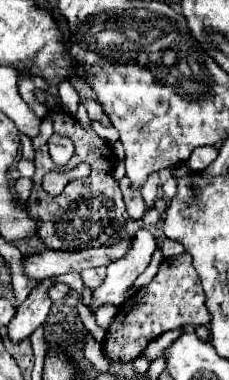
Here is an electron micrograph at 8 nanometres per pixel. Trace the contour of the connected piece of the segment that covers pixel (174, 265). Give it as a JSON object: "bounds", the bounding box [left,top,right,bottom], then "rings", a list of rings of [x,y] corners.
{"bounds":[105,252,209,360],"rings":[[[183,252],[181,256],[165,258],[159,266],[157,276],[151,280],[149,286],[141,288],[135,292],[131,298],[127,298],[121,306],[119,312],[113,320],[113,324],[107,330],[105,338],[105,356],[109,360],[133,360],[143,354],[145,346],[161,336],[167,330],[183,328],[183,326],[197,326],[197,324],[207,324],[209,322],[209,312],[205,308],[205,294],[201,288],[201,282],[197,278],[197,270],[193,270],[191,254]]]}

